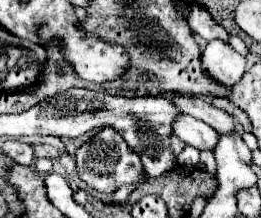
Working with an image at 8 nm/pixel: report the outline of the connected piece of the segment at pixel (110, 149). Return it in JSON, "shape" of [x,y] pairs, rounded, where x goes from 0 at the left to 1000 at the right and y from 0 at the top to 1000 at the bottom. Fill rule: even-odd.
{"shape":[[[437,587],[383,596],[291,688],[291,771],[299,771],[299,817],[391,890],[421,890],[452,872],[467,844],[559,826],[544,807],[552,780],[536,752],[536,716],[490,679],[475,633]]]}

